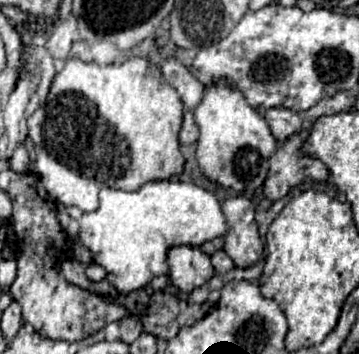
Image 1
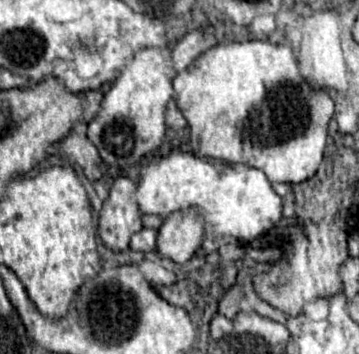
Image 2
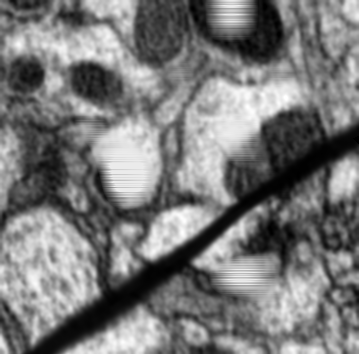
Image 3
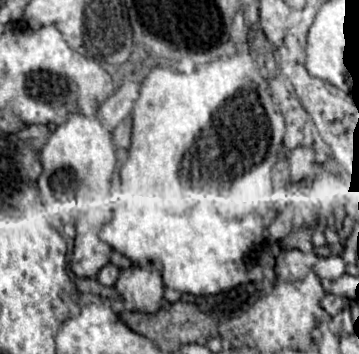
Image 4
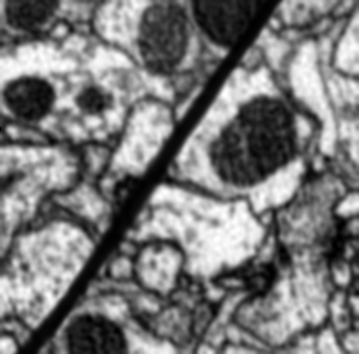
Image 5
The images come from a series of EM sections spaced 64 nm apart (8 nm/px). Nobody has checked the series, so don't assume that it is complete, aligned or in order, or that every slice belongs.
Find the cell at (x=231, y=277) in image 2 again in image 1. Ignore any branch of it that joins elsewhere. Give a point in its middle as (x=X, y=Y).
(x=129, y=234)

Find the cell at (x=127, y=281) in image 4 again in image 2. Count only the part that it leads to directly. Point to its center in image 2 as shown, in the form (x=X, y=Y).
(x=180, y=237)

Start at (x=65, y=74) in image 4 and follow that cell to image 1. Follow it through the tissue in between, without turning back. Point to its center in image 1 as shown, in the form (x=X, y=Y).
(x=279, y=57)

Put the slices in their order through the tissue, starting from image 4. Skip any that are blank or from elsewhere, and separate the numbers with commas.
4, 3, 1, 5, 2

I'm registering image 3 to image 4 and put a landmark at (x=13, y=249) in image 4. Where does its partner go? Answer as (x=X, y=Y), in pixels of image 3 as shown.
(x=40, y=247)

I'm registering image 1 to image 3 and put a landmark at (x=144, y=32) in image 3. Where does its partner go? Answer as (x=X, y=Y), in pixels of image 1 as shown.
(x=215, y=18)

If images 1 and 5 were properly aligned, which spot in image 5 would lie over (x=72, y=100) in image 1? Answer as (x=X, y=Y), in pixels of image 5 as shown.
(x=267, y=103)

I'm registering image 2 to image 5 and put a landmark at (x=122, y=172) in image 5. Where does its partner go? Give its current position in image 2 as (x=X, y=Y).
(x=110, y=117)

